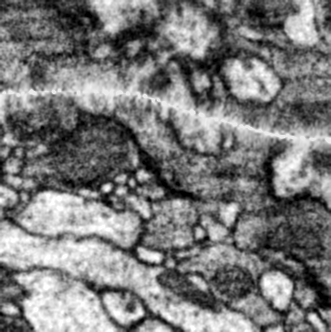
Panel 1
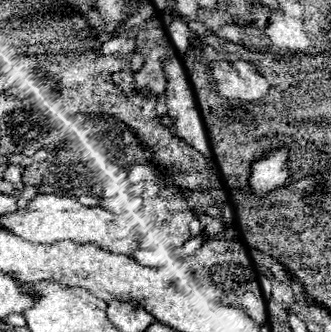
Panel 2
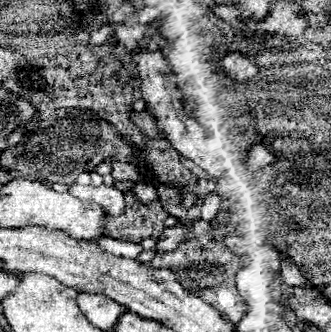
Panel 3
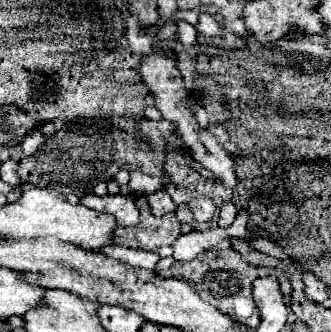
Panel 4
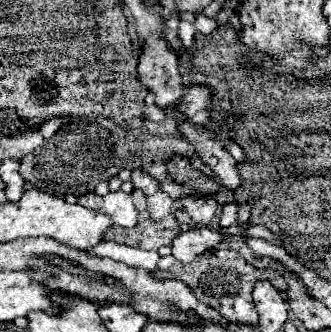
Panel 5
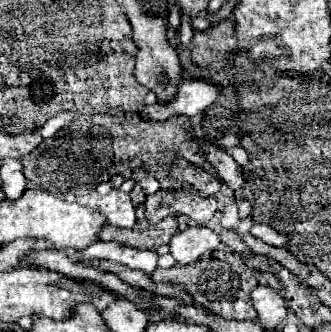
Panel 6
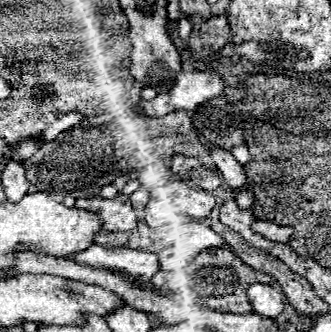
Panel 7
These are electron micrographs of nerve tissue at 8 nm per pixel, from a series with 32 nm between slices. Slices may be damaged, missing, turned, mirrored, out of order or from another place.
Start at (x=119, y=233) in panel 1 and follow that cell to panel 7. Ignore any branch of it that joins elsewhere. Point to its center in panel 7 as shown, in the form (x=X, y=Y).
(x=40, y=222)

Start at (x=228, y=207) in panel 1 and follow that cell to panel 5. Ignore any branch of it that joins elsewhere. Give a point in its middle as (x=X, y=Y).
(x=229, y=215)

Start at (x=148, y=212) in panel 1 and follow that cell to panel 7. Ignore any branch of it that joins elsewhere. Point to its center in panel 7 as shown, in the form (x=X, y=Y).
(x=117, y=214)

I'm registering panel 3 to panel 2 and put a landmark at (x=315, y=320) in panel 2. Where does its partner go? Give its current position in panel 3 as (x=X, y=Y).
(x=306, y=303)

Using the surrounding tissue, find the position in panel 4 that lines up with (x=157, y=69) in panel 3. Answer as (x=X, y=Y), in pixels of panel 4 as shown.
(x=170, y=78)

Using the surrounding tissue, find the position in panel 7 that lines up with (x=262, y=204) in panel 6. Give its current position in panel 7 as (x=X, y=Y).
(x=260, y=200)

